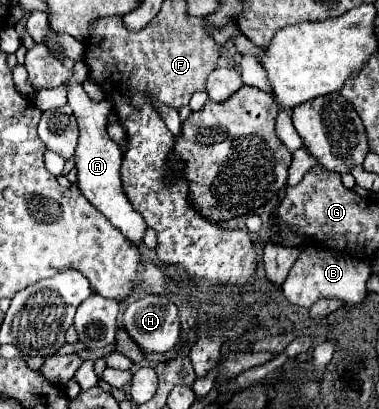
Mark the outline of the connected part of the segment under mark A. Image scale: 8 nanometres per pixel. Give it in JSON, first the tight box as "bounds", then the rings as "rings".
{"bounds":[67,81,145,245],"rings":[[[69,81],[67,87],[67,103],[73,109],[73,115],[77,117],[79,125],[79,141],[77,149],[73,155],[75,169],[77,169],[77,185],[85,193],[87,201],[95,205],[123,235],[133,241],[135,245],[141,245],[143,233],[145,233],[145,221],[143,217],[129,205],[127,195],[123,193],[121,187],[121,177],[119,177],[119,165],[121,165],[121,151],[115,141],[107,135],[107,115],[111,113],[111,101],[93,101],[89,95],[83,91],[83,85],[77,81]]]}

